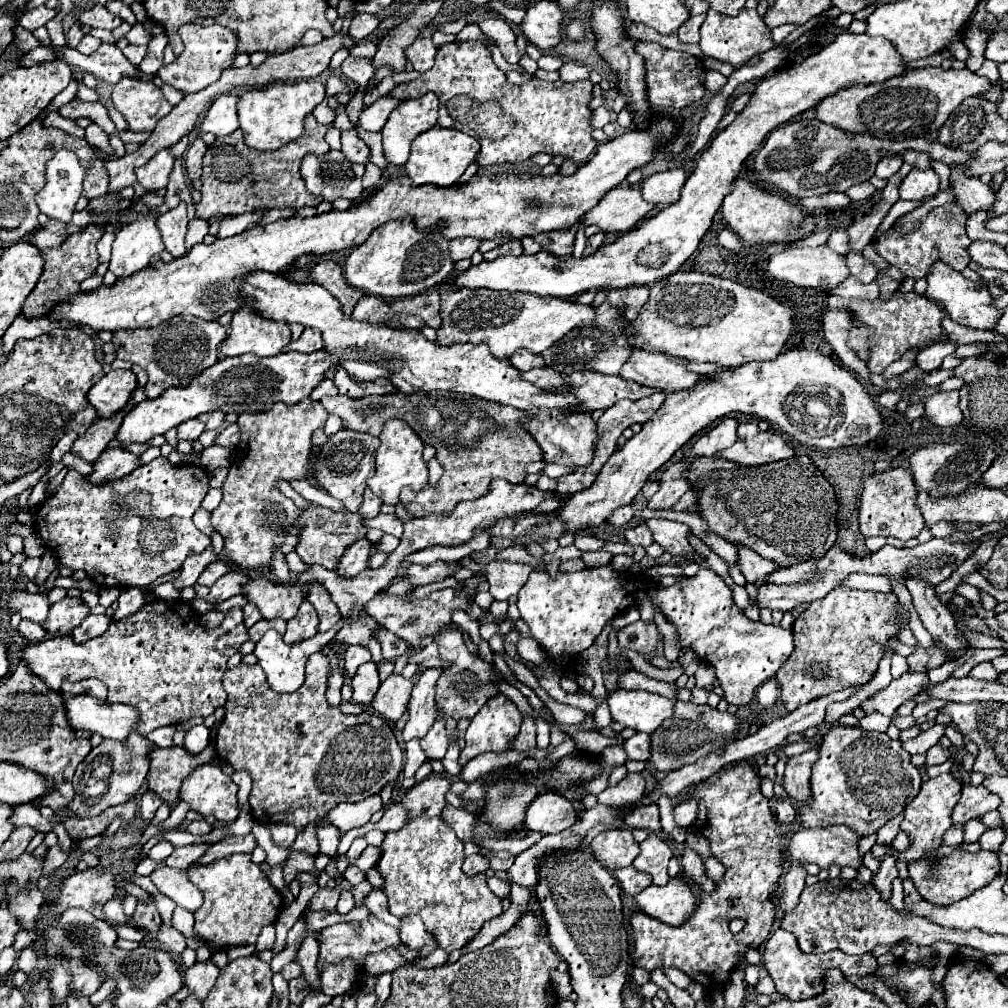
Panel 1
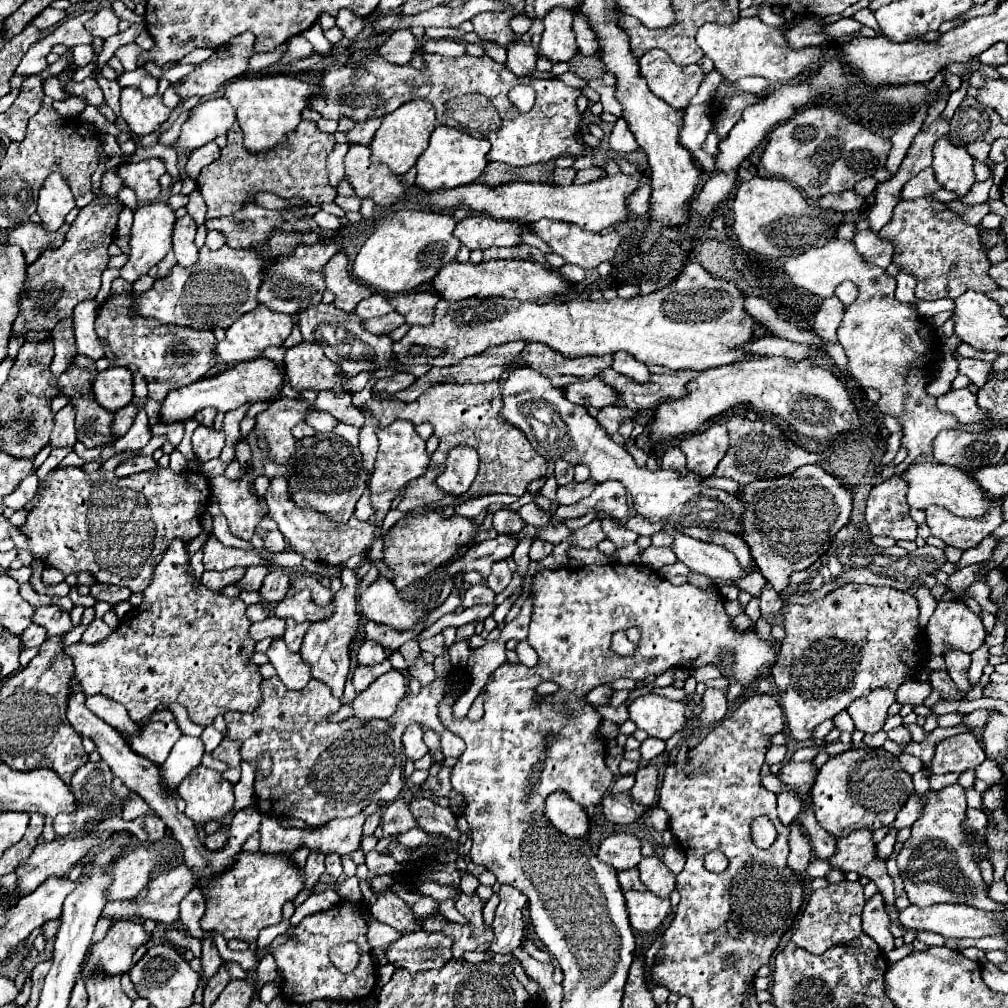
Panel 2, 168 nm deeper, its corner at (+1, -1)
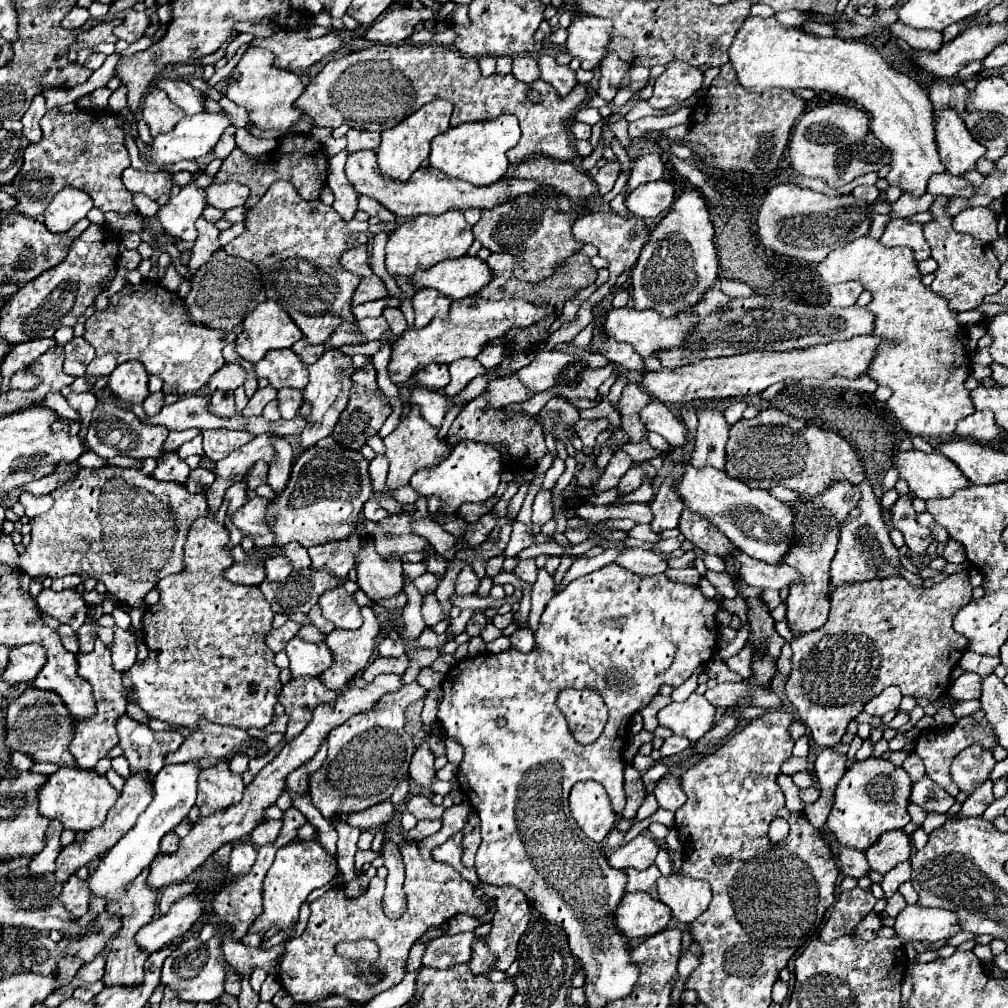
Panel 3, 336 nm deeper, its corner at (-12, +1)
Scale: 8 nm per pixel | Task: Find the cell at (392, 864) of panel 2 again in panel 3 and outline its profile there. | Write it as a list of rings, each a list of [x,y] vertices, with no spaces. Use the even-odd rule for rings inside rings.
[[[267,820],[263,824],[259,824],[251,834],[251,842],[255,846],[265,846],[265,844],[273,844],[279,836],[279,830],[281,830],[281,820]]]

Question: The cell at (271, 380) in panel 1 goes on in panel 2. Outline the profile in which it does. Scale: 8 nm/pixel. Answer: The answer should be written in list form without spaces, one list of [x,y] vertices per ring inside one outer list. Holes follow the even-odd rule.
[[[256,358],[256,360],[248,360],[238,364],[236,368],[212,376],[212,378],[202,378],[200,382],[194,382],[192,386],[184,386],[180,390],[172,390],[166,400],[162,402],[162,418],[168,422],[176,422],[176,420],[188,420],[192,418],[198,410],[202,408],[216,408],[220,412],[228,412],[228,410],[236,410],[246,402],[262,402],[262,400],[274,400],[280,392],[284,384],[284,376],[280,376],[280,370],[274,362],[266,360],[266,358]]]

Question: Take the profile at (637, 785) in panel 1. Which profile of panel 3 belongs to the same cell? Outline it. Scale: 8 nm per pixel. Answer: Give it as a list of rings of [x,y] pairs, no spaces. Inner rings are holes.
[[[667,772],[655,786],[653,790],[657,802],[661,808],[667,808],[667,810],[677,810],[681,804],[685,804],[685,794],[681,792],[681,786],[679,786],[679,780]]]

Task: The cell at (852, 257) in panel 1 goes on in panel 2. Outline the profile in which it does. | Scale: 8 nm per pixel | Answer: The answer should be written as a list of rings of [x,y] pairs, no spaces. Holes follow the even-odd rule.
[[[872,230],[858,232],[854,236],[854,244],[856,244],[856,250],[864,256],[864,260],[880,268],[888,268],[892,264],[894,246],[892,242],[884,242],[884,238],[880,238],[878,232],[872,232]]]

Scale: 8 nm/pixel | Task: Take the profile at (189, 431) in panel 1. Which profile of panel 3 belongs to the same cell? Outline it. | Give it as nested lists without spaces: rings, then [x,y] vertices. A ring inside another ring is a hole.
[[[203,430],[203,450],[211,460],[219,462],[221,458],[237,450],[241,444],[247,444],[251,438],[253,434],[245,430]]]

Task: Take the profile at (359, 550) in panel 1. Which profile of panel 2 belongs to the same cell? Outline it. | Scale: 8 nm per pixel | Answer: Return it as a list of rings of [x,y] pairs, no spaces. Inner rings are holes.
[[[344,568],[340,580],[342,580],[342,588],[332,598],[336,614],[326,622],[312,624],[308,634],[304,636],[304,642],[300,648],[302,658],[312,668],[312,676],[316,680],[324,682],[332,690],[332,694],[338,698],[342,698],[342,694],[344,694],[344,684],[346,684],[346,678],[350,672],[350,644],[358,634],[358,620],[360,620],[358,618],[358,604],[356,604],[356,588],[358,588],[356,572]]]

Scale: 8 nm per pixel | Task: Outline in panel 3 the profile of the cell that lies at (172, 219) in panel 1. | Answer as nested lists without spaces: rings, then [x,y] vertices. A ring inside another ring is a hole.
[[[203,216],[197,220],[197,240],[195,240],[195,246],[193,246],[193,254],[191,254],[191,260],[189,260],[189,268],[191,270],[197,270],[201,264],[205,264],[215,250],[219,250],[219,242],[217,242],[217,236],[219,236],[219,230],[215,224],[207,222]]]

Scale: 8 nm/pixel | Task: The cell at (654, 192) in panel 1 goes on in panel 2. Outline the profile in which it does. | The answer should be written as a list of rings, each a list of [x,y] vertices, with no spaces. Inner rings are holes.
[[[645,184],[636,188],[628,198],[626,198],[626,206],[632,214],[646,214],[650,210],[650,199],[652,195],[652,186]]]

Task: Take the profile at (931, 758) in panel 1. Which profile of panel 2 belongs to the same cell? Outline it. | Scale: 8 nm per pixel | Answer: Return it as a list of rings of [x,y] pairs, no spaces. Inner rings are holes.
[[[958,734],[942,740],[936,746],[936,756],[932,760],[930,774],[962,774],[982,764],[984,758],[986,754],[974,734]]]

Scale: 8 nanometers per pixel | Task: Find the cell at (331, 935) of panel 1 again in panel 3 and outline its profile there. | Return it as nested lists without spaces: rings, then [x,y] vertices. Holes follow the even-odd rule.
[[[459,932],[459,934],[443,934],[433,938],[425,946],[423,966],[431,968],[449,968],[461,962],[471,960],[471,944],[475,940],[473,932]]]

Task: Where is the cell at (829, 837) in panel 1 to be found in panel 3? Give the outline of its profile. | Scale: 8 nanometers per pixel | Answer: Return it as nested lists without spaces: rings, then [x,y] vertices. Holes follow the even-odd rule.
[[[901,830],[883,832],[879,840],[865,850],[865,856],[867,856],[871,870],[885,874],[893,866],[897,866],[899,862],[905,862],[911,856],[909,836],[905,836]]]

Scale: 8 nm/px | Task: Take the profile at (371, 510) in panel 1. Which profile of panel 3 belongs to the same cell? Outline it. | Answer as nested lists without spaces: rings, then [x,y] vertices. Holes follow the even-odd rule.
[[[371,498],[371,500],[367,500],[367,502],[365,502],[365,508],[363,508],[363,516],[365,516],[367,520],[373,520],[373,522],[381,522],[383,518],[387,518],[387,516],[389,516],[389,512],[387,512],[387,510],[383,510],[375,498]]]

